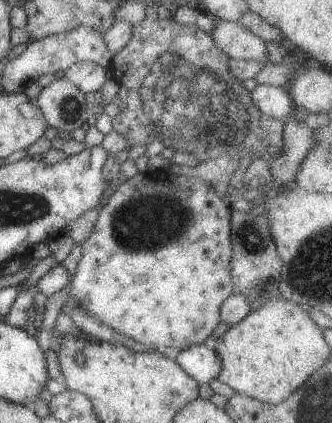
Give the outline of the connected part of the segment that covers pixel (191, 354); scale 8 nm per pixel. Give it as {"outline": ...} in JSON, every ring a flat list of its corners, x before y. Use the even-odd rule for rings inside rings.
{"outline":[[208,343,191,345,174,352,174,360,199,384,206,384,221,372,221,359]]}

